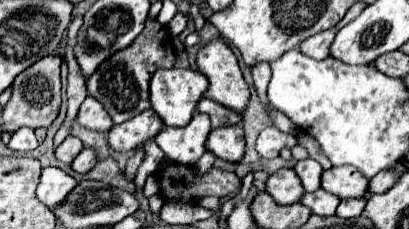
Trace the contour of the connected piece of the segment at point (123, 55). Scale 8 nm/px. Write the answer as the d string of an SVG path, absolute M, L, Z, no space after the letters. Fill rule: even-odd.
M147 18L143 32L131 42L131 46L117 50L91 78L85 80L87 84L87 94L97 98L105 110L109 112L113 124L121 124L143 110L151 108L149 102L149 80L159 68L173 68L175 66L175 52L173 52L173 42L165 26L161 26L157 20Z

